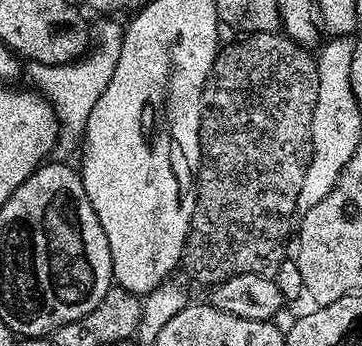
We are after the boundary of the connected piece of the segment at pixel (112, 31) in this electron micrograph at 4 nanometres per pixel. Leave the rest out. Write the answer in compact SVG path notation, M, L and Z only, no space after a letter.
M98 16L94 22L91 21L91 31L94 33L95 44L83 55L74 62L65 62L62 65L48 65L43 62L29 59L23 63L23 75L32 78L32 83L35 89L43 94L43 97L49 99L54 113L56 114L59 122L59 145L74 147L79 143L82 134L86 131L88 122L88 115L92 112L93 105L100 100L100 96L104 94L105 88L108 88L108 83L112 80L112 75L116 72L116 65L120 60L120 51L123 47L123 32L125 27L120 21L112 16Z

